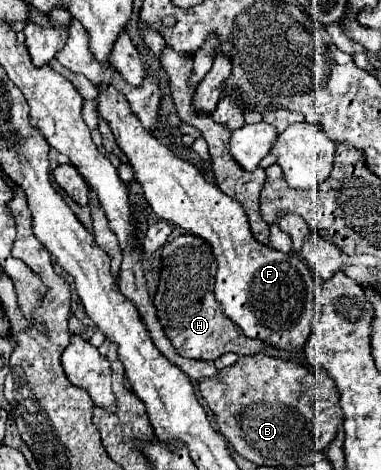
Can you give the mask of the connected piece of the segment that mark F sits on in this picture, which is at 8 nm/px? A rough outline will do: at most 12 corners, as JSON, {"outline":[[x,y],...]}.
{"outline":[[97,111],[153,213],[211,243],[215,297],[247,337],[301,349],[317,279],[257,243],[239,203],[145,131]]}

